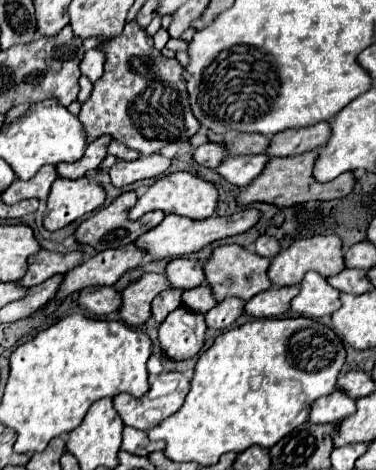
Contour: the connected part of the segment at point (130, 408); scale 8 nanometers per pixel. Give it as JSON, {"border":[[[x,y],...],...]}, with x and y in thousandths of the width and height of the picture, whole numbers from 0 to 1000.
{"border":[[[484,806],[463,836],[415,849],[399,849],[394,840],[351,845],[340,836],[319,836],[303,845],[303,870],[319,879],[330,904],[388,917],[431,900],[457,879],[468,879],[484,866],[500,832],[505,832],[505,811]]]}

